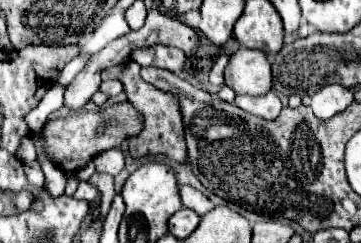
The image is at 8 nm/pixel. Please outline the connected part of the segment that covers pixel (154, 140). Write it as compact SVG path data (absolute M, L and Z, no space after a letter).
M128 60L122 66L116 66L112 70L104 70L104 78L116 78L124 84L124 92L130 100L130 104L138 110L142 118L142 132L136 136L128 138L128 150L132 158L142 158L142 156L158 156L164 154L178 164L188 162L188 150L186 150L186 140L184 140L184 120L182 120L182 106L178 102L178 96L158 90L156 86L148 84L140 76L140 66L134 60Z

